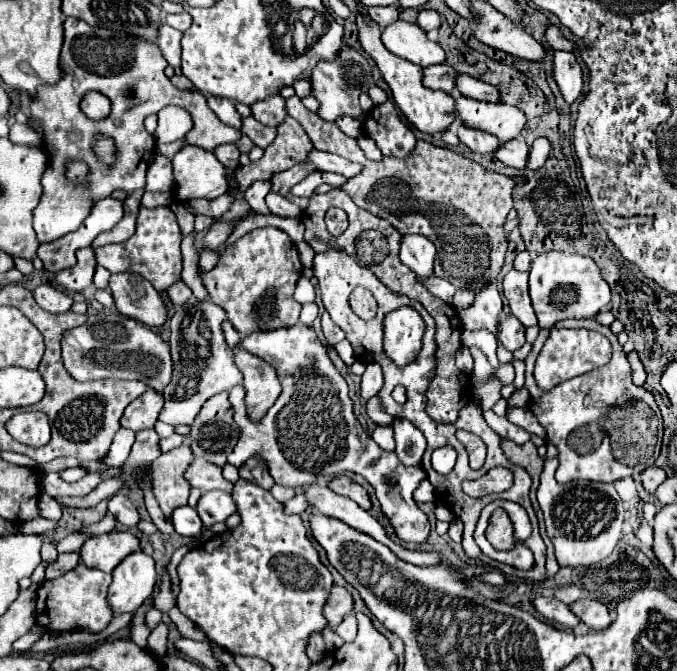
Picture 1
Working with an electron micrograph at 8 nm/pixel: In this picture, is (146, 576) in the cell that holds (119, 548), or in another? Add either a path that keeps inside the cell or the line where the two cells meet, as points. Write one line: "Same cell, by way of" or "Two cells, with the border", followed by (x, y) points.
Two cells, with the border (112, 574), (113, 570), (128, 555), (143, 551)

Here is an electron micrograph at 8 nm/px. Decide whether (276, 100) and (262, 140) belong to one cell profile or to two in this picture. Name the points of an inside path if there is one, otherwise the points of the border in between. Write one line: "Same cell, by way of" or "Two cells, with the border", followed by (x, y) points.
Two cells, with the border (252, 116), (254, 117), (254, 119), (256, 119), (256, 121), (262, 123), (262, 125), (277, 128)

